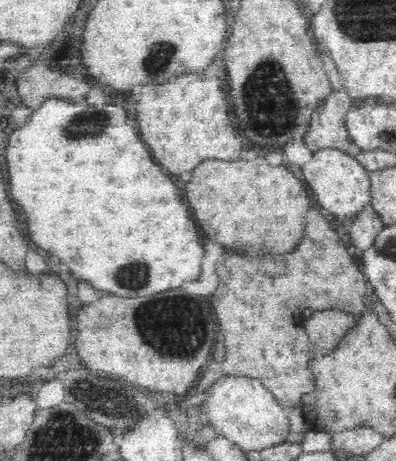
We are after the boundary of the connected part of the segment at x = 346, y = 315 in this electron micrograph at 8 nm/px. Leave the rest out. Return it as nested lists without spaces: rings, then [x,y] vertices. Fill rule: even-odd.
[[[347,309],[313,311],[303,323],[314,354],[322,357],[332,352],[357,321],[357,315]]]

